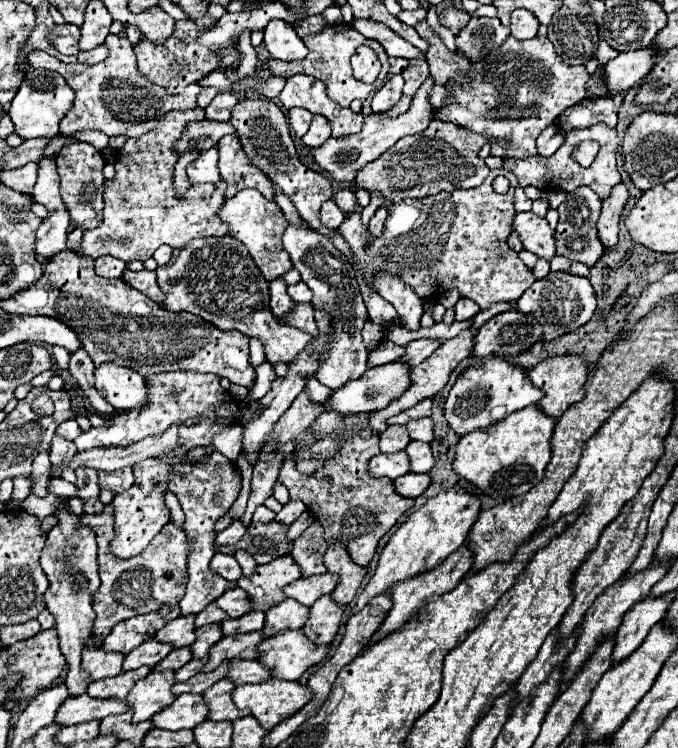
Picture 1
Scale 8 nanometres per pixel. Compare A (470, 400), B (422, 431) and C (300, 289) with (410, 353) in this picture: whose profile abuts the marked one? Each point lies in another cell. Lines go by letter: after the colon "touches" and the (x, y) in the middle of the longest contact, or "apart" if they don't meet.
A: apart
B: apart
C: apart

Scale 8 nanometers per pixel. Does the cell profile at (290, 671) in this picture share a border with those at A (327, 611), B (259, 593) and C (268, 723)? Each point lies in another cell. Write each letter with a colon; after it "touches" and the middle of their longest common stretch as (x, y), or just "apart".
A: touches (312, 640)
B: apart
C: touches (283, 679)

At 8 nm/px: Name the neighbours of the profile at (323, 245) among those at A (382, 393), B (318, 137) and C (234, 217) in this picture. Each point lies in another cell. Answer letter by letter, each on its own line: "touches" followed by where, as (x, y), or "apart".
A: touches (351, 379)
B: apart
C: touches (284, 247)

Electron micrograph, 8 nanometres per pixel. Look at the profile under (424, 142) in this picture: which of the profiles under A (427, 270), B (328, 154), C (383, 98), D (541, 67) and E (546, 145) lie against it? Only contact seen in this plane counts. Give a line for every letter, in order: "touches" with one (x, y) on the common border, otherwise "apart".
A: touches (440, 191)
B: touches (390, 147)
C: apart
D: touches (463, 127)
E: apart

